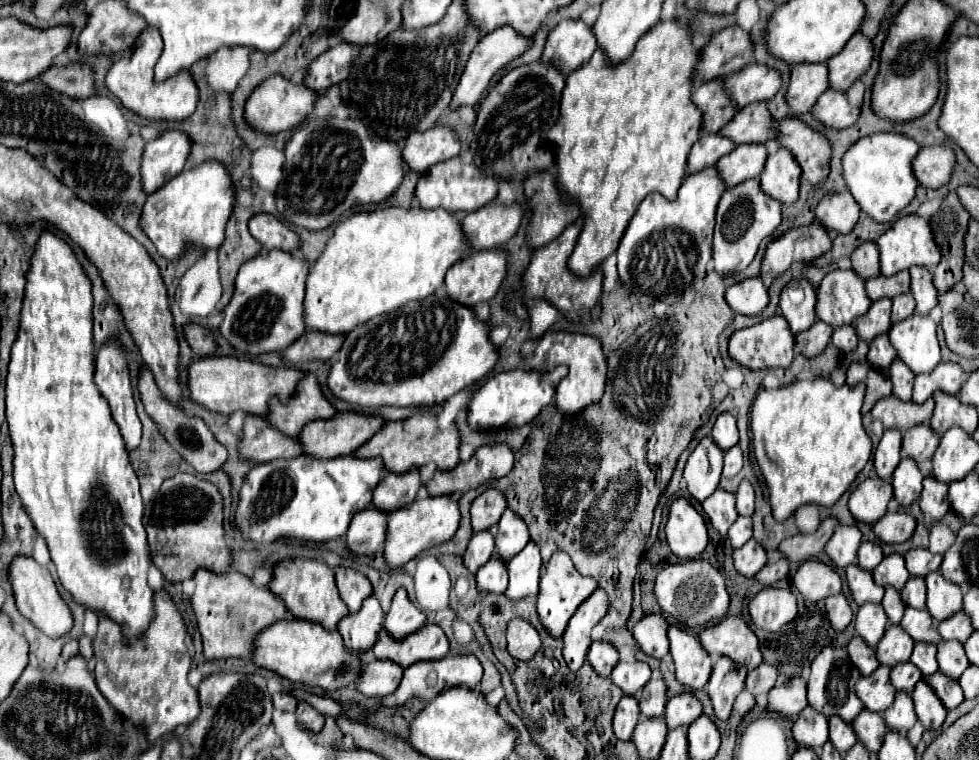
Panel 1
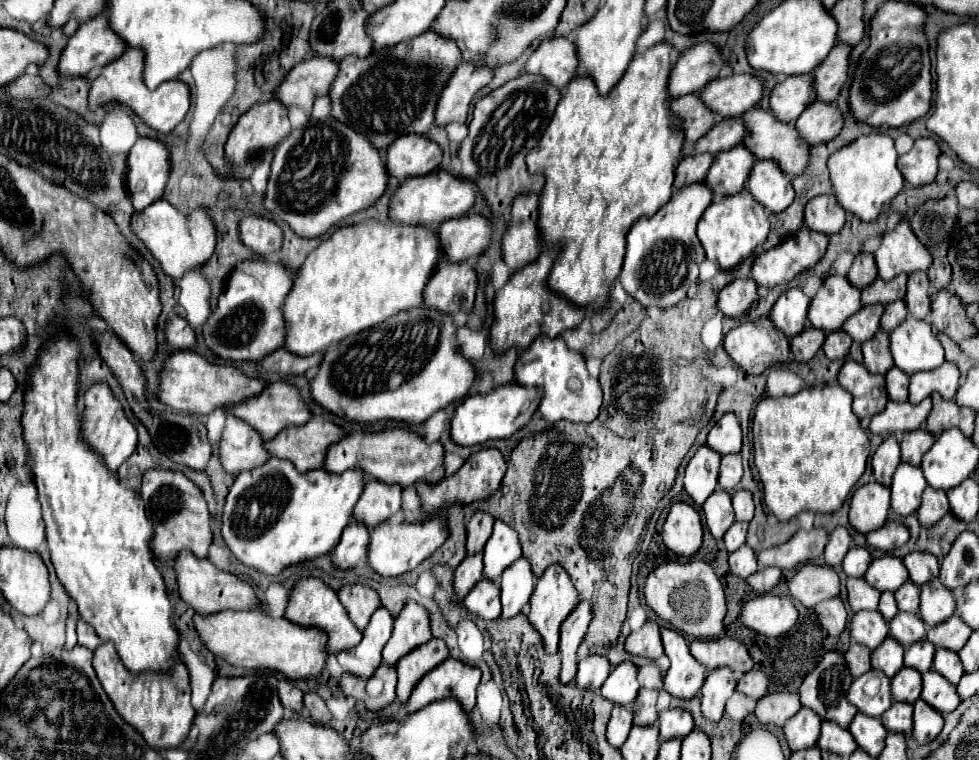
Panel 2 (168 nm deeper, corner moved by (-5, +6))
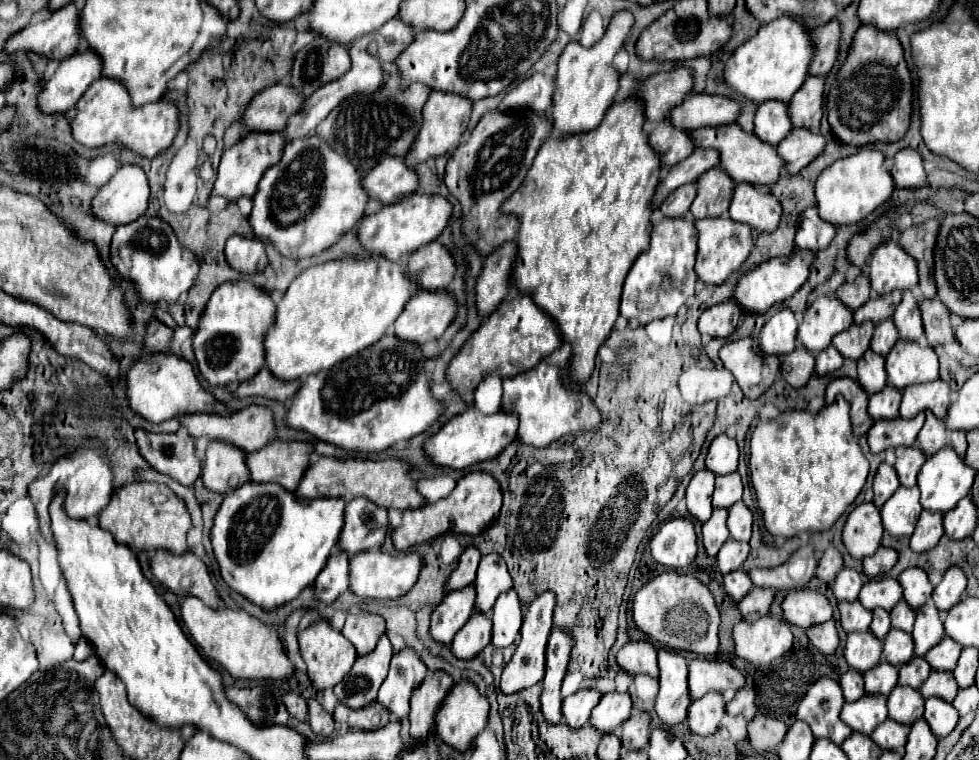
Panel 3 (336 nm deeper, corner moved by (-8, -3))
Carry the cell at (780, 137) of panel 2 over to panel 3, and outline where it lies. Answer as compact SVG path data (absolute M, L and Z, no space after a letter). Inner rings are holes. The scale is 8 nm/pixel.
M737 123L709 127L709 129L695 129L689 131L689 137L695 147L701 149L717 149L719 151L719 167L735 181L735 183L751 183L751 185L771 185L777 181L781 173L781 161L777 161L777 153L773 153L775 147L765 145L763 141L757 141L757 137L747 135L741 131Z

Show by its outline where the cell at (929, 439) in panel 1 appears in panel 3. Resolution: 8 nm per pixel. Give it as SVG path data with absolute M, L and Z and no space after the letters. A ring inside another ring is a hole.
M917 447L895 449L895 455L897 455L895 471L897 471L897 477L899 477L901 485L903 487L917 485L917 473L919 473L921 465L925 463L925 455Z

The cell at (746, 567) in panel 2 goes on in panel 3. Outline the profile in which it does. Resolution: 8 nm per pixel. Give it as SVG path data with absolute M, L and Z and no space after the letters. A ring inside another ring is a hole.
M733 571L733 573L727 573L723 577L723 591L735 601L739 603L749 591L751 591L753 583L749 581L749 575L743 573L743 571Z

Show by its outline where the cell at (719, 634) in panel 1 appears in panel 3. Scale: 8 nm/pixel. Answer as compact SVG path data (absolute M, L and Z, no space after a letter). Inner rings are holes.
M697 657L689 663L689 697L695 701L709 691L723 693L727 689L739 691L745 685L741 671L731 667L727 661L709 661Z

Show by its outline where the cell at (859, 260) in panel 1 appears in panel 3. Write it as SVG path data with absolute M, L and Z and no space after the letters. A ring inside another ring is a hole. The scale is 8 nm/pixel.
M859 275L855 281L845 283L845 285L841 285L841 287L835 291L837 299L839 299L845 307L849 307L851 311L859 309L865 301L869 301L869 293L871 293L871 289L869 289L869 277L867 277L867 275Z

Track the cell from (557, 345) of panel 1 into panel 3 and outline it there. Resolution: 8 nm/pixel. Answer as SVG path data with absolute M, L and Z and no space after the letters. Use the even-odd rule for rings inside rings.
M541 361L529 373L521 373L513 379L503 381L501 411L517 415L517 439L525 445L533 445L539 449L551 445L565 433L591 431L601 423L601 413L595 407L593 399L589 399L583 391L573 391L569 385L565 387L561 371L553 365L547 365L545 361Z

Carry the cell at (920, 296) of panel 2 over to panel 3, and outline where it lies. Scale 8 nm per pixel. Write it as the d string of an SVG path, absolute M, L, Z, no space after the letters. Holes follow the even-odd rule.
M903 291L903 301L893 313L893 323L897 327L899 339L917 341L923 335L923 321L917 309L917 301L911 291Z

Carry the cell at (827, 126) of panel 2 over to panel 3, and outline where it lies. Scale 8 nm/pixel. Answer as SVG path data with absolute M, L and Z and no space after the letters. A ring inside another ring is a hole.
M793 129L779 145L777 155L785 163L787 175L797 175L825 149L825 137L821 133L811 135L807 129Z

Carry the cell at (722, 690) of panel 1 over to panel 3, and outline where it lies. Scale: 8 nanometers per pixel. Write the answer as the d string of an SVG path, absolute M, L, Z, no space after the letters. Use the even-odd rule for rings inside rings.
M707 693L693 701L687 711L687 725L695 735L713 735L725 715L725 703L721 693Z

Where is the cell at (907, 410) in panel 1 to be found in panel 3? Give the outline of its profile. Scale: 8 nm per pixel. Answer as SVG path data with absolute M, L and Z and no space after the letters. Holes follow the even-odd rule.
M919 413L909 421L901 417L893 421L875 421L873 427L867 431L871 453L881 453L889 447L911 447L923 427L923 421L925 413Z

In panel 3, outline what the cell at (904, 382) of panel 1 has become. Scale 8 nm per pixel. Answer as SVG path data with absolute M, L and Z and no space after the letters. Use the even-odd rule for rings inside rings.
M885 387L883 391L875 393L869 397L869 405L867 405L867 413L873 421L879 421L879 419L897 419L899 413L899 403L901 403L901 393L899 391L893 391L889 387Z

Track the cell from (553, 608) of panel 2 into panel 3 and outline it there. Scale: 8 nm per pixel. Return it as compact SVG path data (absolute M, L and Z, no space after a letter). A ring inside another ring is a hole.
M545 591L543 595L539 595L529 609L523 615L523 627L521 627L521 639L519 645L513 653L513 659L507 663L503 677L501 677L501 691L511 695L511 693L519 693L523 689L533 687L535 683L541 681L541 677L545 675L545 645L551 633L551 617L553 617L553 609L555 609L555 595Z

